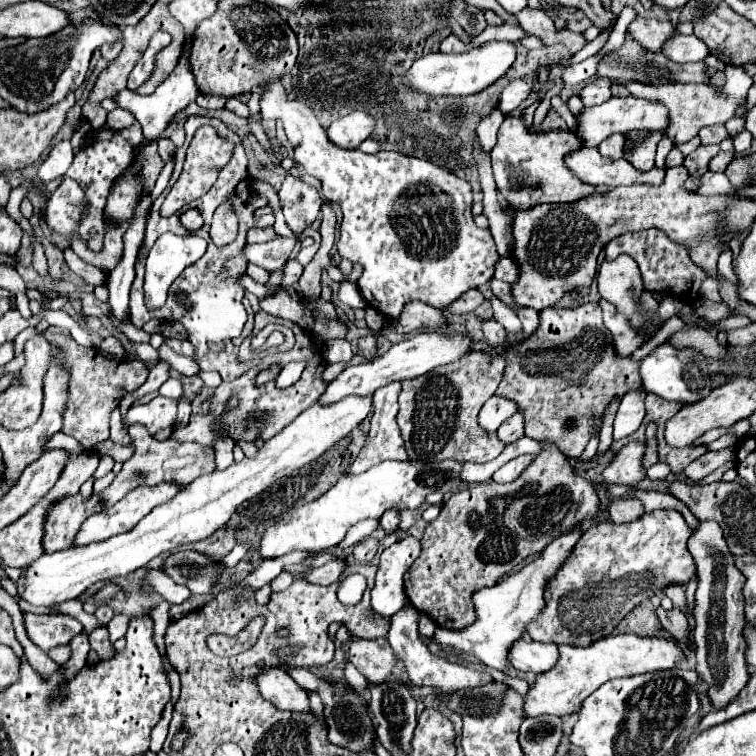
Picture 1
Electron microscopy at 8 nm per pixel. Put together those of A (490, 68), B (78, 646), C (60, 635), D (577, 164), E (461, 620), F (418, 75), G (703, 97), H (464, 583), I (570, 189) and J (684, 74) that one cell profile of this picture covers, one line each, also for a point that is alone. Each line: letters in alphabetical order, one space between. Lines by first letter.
A F
B
C
D
E H
G
I
J

